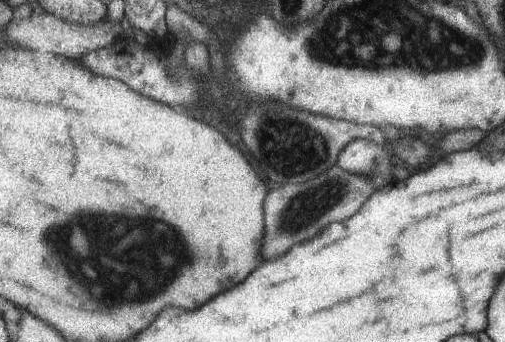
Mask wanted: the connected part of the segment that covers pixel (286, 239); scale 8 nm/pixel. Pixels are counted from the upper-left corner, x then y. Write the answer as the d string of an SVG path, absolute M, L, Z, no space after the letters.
M338 164L324 171L320 176L302 184L287 184L269 191L265 199L265 239L261 247L263 259L275 259L285 255L295 243L317 237L335 221L353 217L377 191L374 181L363 174L351 173Z

